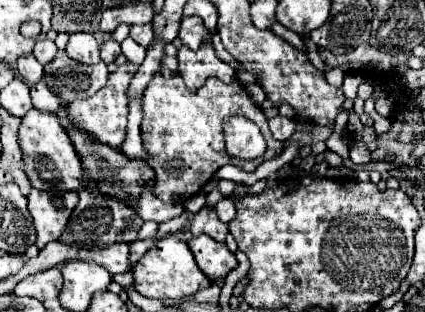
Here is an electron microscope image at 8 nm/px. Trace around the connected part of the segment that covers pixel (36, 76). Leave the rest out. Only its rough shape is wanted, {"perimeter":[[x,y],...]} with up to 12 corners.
{"perimeter":[[34,55],[18,59],[18,71],[26,83],[38,83],[44,67]]}

